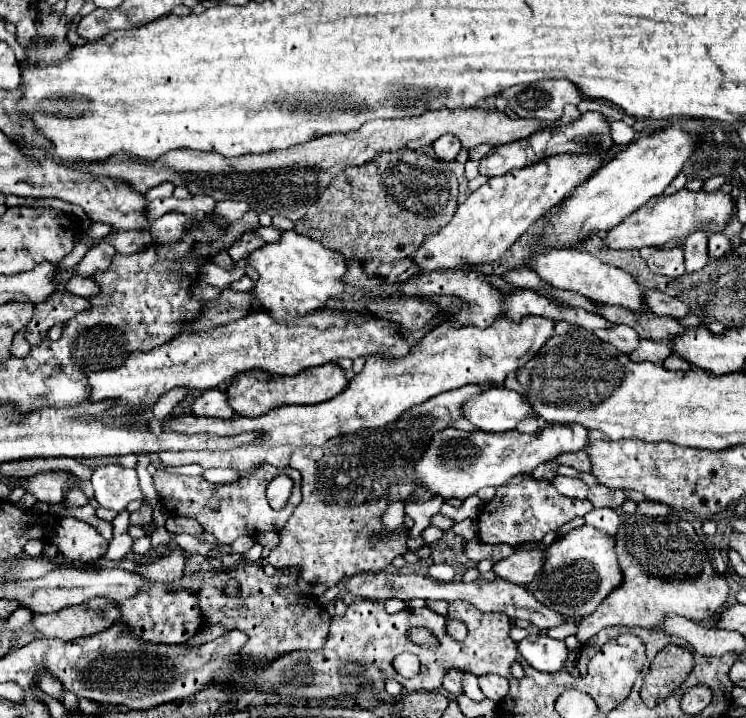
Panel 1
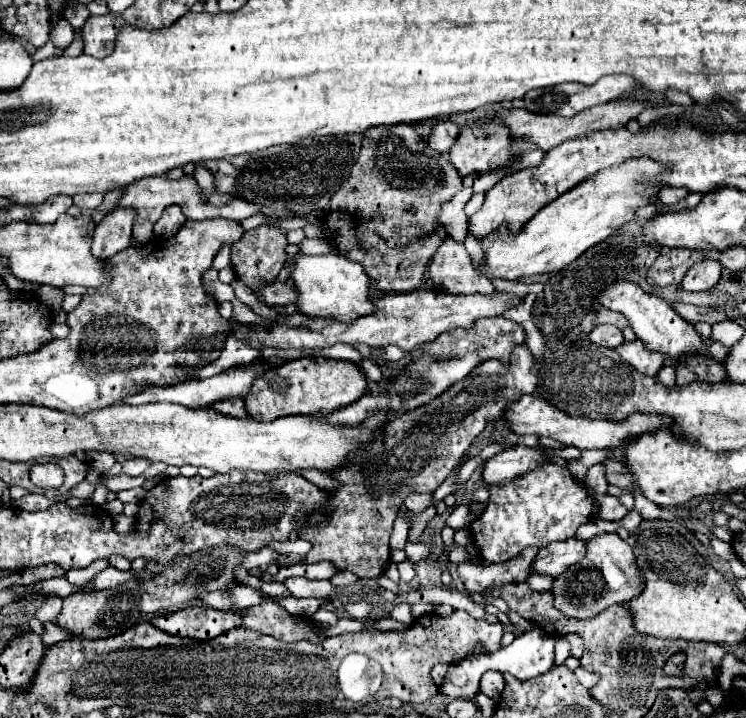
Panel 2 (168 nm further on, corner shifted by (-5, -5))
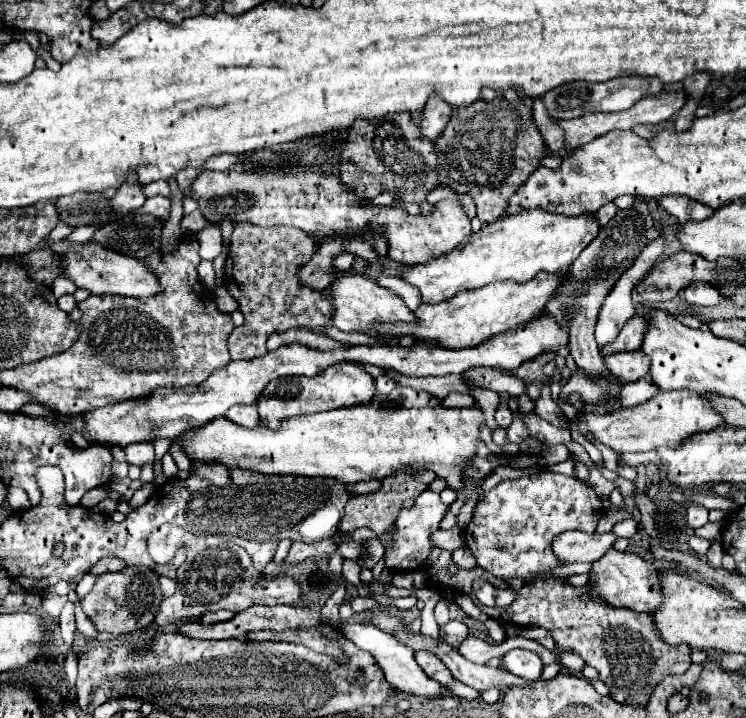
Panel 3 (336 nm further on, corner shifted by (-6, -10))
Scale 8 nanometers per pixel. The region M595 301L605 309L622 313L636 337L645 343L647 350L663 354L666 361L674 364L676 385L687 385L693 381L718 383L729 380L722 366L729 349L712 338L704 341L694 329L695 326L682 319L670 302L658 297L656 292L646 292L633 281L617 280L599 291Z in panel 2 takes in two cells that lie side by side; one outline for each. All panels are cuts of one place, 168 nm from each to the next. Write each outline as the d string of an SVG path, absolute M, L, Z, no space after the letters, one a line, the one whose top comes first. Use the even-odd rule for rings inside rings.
M617 280L608 284L597 293L595 301L605 309L622 313L629 321L636 337L645 343L647 350L663 354L668 362L680 359L684 354L695 352L708 354L716 361L725 362L726 355L729 354L729 349L714 339L708 338L704 341L694 329L695 326L682 319L670 302L658 297L656 292L642 290L640 285L633 281Z
M688 353L671 363L676 368L676 385L687 385L693 381L718 383L729 380L722 362L704 353Z

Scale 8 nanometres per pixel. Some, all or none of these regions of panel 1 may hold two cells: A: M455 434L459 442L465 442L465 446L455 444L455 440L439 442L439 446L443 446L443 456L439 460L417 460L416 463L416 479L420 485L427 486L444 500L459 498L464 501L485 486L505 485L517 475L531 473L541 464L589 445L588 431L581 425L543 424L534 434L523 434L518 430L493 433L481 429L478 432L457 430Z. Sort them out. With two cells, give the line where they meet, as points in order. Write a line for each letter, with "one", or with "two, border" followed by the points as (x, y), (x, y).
A: one

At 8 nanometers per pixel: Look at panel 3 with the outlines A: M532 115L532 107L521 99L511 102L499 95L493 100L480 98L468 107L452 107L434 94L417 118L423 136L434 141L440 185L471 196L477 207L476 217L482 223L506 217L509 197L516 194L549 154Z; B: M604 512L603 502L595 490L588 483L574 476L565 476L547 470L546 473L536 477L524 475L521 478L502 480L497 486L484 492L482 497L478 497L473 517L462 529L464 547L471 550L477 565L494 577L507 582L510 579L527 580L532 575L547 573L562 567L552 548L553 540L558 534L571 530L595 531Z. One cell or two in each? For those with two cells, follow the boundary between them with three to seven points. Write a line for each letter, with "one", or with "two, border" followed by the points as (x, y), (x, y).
A: two, border (452, 107), (445, 127), (433, 140)
B: one

